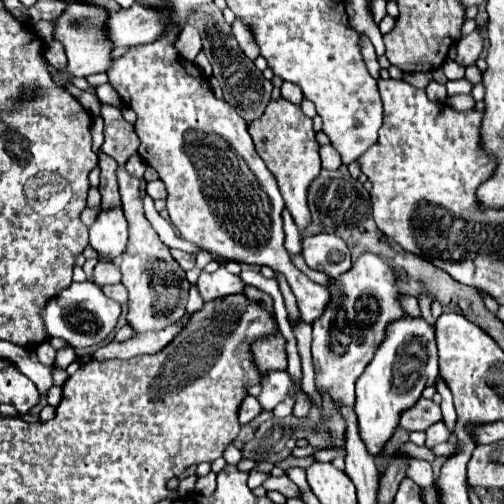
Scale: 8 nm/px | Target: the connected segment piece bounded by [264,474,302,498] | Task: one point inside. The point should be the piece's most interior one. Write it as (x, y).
(284, 485)

